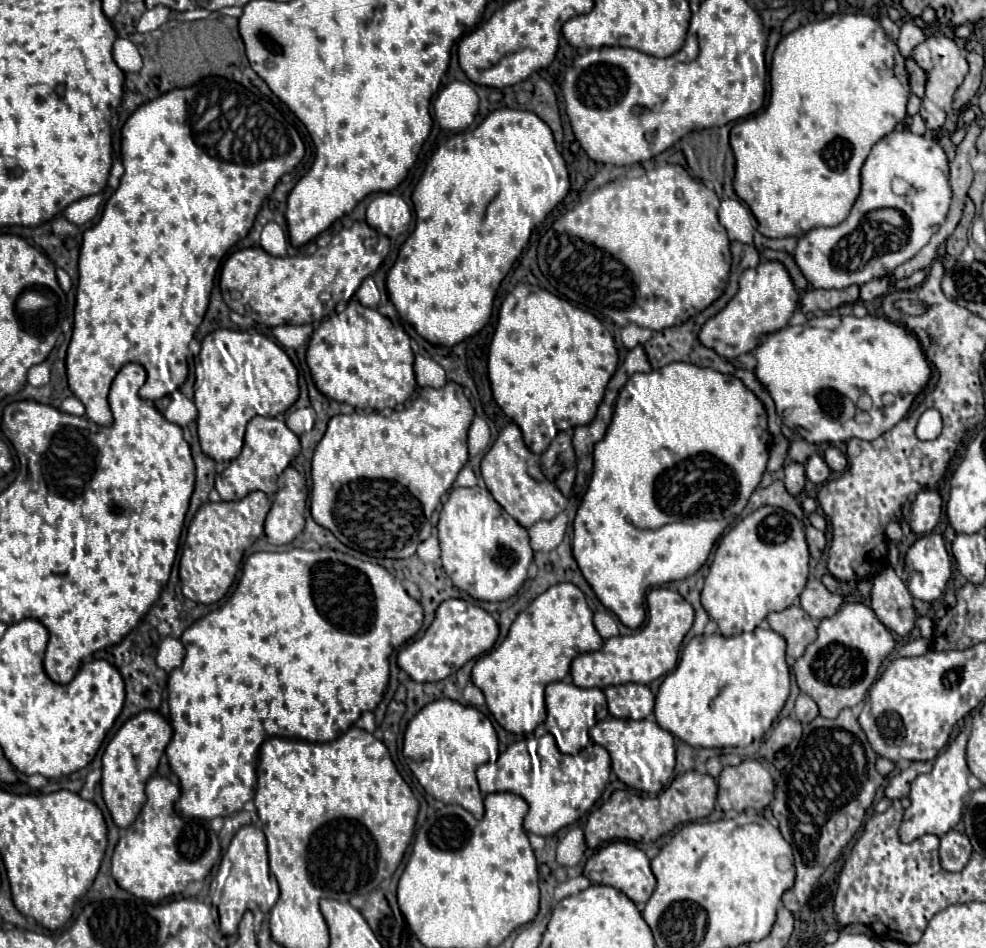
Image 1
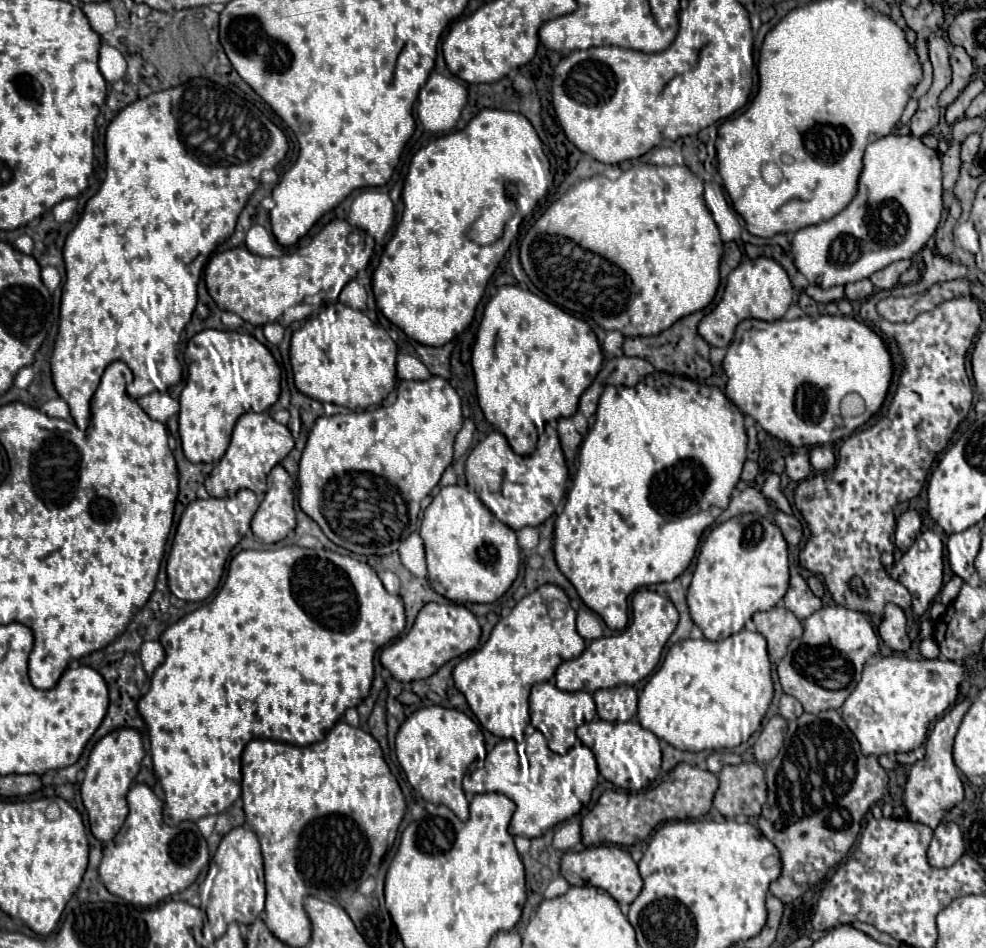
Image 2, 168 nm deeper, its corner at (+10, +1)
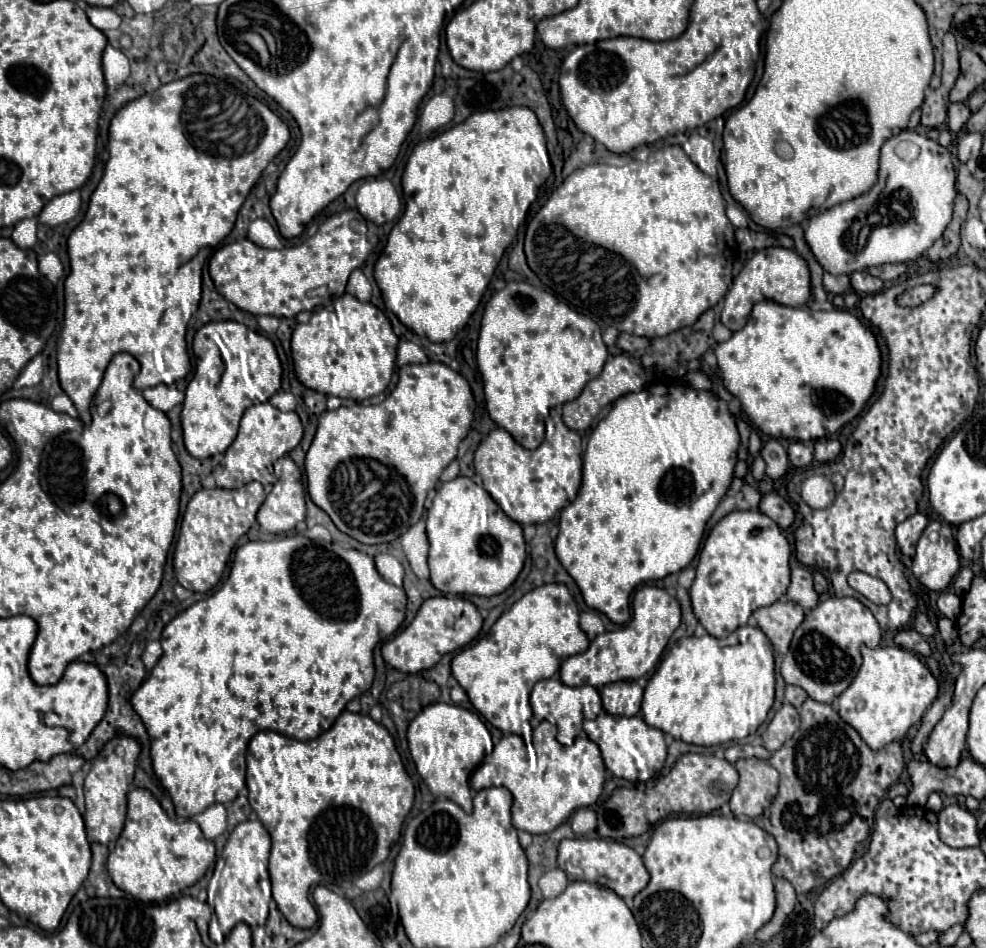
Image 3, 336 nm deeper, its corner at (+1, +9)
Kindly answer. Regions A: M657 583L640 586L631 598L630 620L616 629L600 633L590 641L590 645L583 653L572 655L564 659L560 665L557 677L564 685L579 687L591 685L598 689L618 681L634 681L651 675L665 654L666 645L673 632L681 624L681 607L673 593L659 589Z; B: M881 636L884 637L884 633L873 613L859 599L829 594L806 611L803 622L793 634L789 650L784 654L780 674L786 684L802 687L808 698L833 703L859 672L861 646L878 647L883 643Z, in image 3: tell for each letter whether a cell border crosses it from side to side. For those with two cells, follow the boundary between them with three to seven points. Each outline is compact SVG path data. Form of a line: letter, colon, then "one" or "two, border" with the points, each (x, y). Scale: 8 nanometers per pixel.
A: one
B: one

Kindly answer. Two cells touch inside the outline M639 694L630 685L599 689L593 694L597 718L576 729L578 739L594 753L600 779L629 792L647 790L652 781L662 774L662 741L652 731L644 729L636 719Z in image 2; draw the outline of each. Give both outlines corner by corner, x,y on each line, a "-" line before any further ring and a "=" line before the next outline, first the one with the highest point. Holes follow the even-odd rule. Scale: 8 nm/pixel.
630,685
599,689
593,694
597,717
612,723
635,720
638,714
639,694
634,686
=
599,717
578,726
578,739
594,753
600,779
613,783
622,790
639,792
650,788
661,772
661,740
652,731
644,729
637,719
625,722
604,721

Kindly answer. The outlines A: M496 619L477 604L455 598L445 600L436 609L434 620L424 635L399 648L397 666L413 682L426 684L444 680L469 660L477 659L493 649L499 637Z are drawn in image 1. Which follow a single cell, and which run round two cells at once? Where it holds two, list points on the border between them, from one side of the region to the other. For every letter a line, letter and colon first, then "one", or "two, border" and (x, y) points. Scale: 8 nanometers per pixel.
A: one

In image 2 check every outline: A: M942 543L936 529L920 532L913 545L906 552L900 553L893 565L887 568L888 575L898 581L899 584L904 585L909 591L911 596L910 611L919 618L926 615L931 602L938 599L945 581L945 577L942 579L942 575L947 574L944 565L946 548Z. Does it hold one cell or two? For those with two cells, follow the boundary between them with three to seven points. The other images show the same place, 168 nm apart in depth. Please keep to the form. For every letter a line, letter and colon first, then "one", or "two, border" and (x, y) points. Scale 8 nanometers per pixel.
A: one

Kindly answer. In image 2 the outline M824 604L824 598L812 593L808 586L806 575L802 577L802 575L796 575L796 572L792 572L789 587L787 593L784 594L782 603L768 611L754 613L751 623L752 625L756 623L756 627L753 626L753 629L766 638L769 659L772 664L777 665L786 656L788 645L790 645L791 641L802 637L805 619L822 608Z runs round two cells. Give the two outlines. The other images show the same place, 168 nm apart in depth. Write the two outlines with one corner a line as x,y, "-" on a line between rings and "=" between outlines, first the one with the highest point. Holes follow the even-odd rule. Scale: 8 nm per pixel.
792,572
789,587
787,593
784,594
781,605
786,606
786,609
794,613
797,619
804,622
824,604
824,598
812,593
806,575
802,577
802,575
796,575
796,572
=
781,604
768,611
754,613
751,623
752,625
756,623
756,627
753,626
754,631
766,638
769,659
774,665
777,665
786,656
788,645
790,645
791,641
803,635
803,622
797,619
794,613
786,609
786,606

